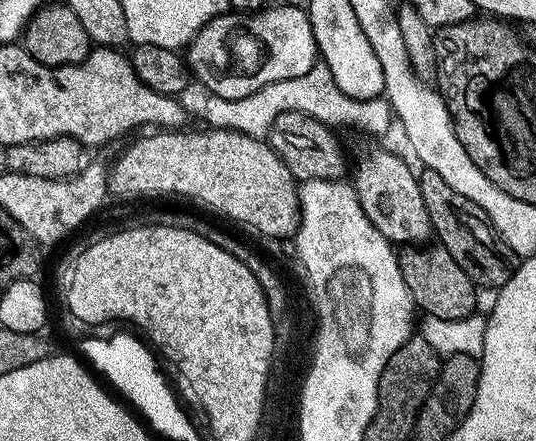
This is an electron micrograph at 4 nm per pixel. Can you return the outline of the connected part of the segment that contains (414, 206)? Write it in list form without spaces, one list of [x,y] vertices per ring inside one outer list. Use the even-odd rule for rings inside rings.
[[[375,149],[363,158],[353,178],[355,194],[361,203],[363,214],[385,235],[392,246],[407,247],[412,243],[432,240],[433,230],[429,211],[425,211],[425,199],[421,199],[421,187],[416,170],[411,170],[401,158],[387,149]]]

